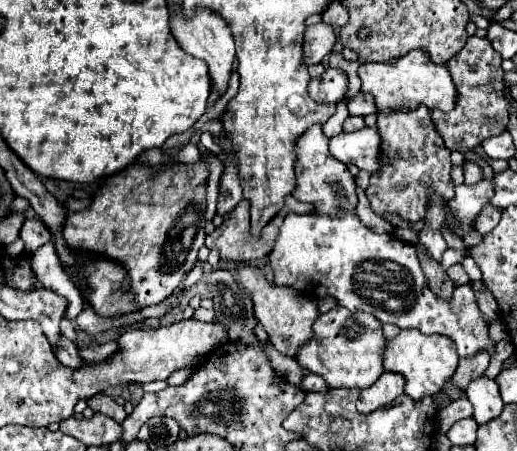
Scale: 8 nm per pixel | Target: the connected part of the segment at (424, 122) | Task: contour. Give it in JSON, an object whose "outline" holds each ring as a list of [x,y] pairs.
{"outline":[[[419,106],[415,112],[395,112],[379,110],[377,128],[381,136],[381,156],[379,170],[371,174],[371,184],[365,190],[371,210],[383,218],[385,214],[397,214],[407,222],[425,220],[431,194],[443,198],[445,224],[455,226],[457,220],[449,214],[449,202],[453,200],[455,184],[451,180],[451,152],[443,148],[443,140],[439,138],[431,114],[427,106]]]}

